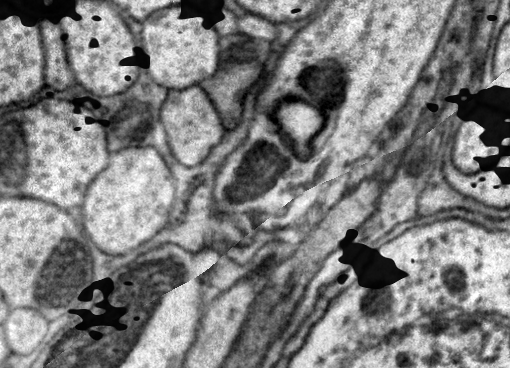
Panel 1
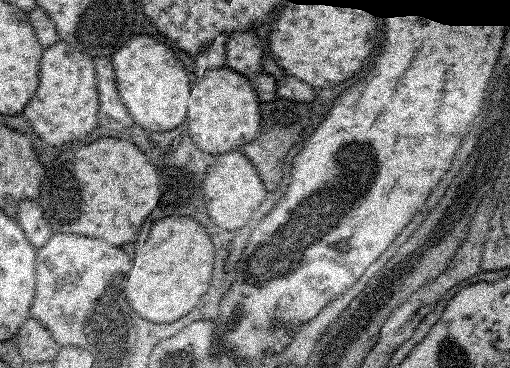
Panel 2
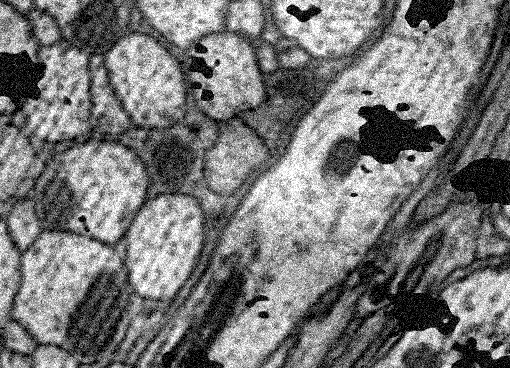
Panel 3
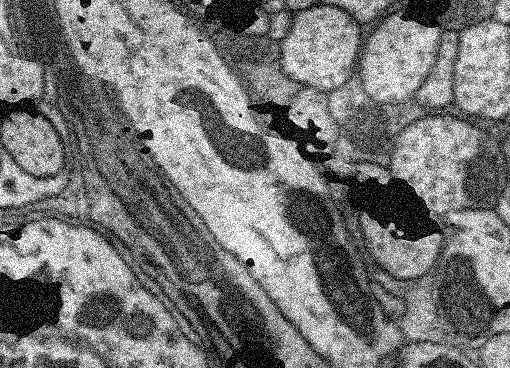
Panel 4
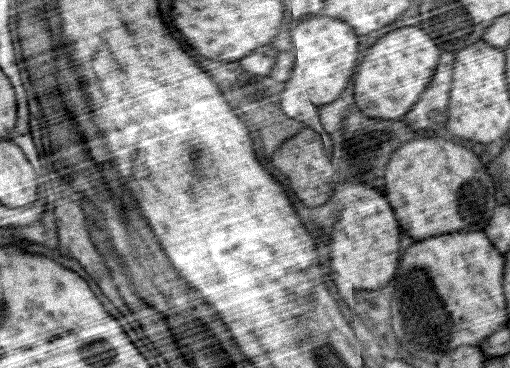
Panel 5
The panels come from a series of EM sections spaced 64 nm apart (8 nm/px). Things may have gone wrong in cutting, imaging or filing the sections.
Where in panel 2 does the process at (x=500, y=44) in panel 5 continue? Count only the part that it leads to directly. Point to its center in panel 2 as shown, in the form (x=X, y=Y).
(x=45, y=34)

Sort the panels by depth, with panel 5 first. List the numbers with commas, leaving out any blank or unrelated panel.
5, 3, 4, 2, 1

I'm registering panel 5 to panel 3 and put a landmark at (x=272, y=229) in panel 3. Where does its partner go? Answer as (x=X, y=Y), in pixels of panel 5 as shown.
(x=260, y=235)

